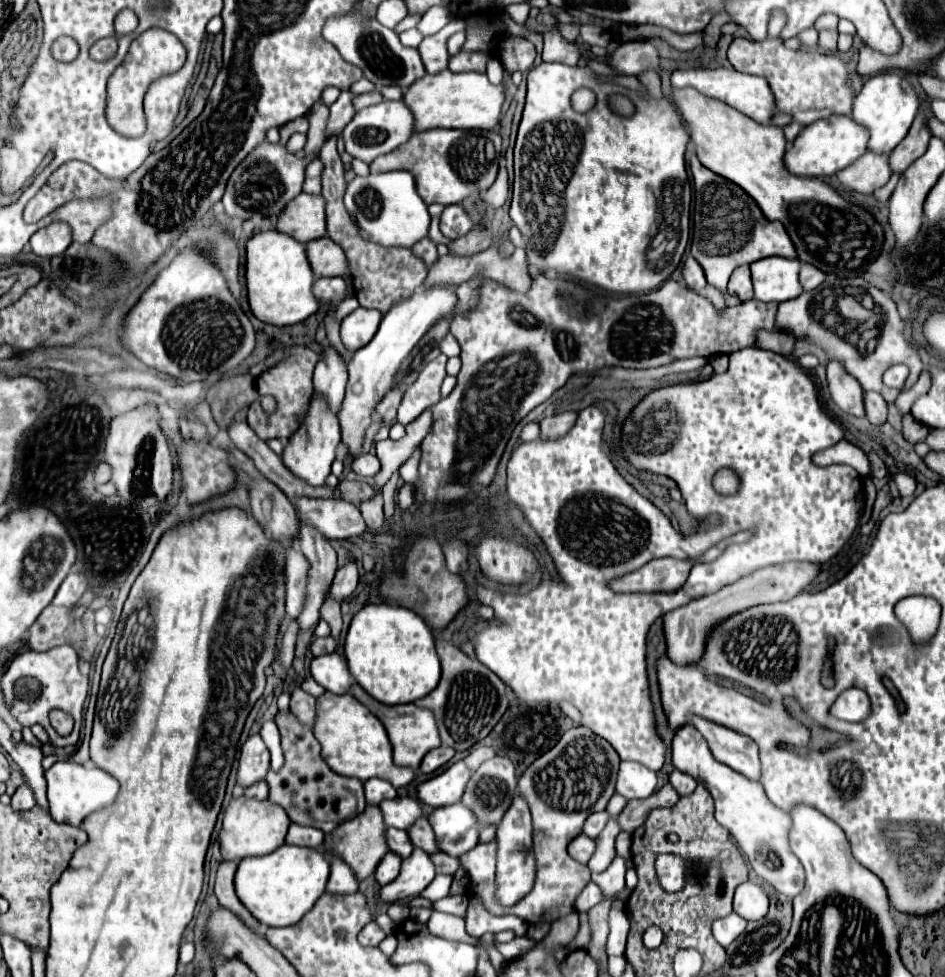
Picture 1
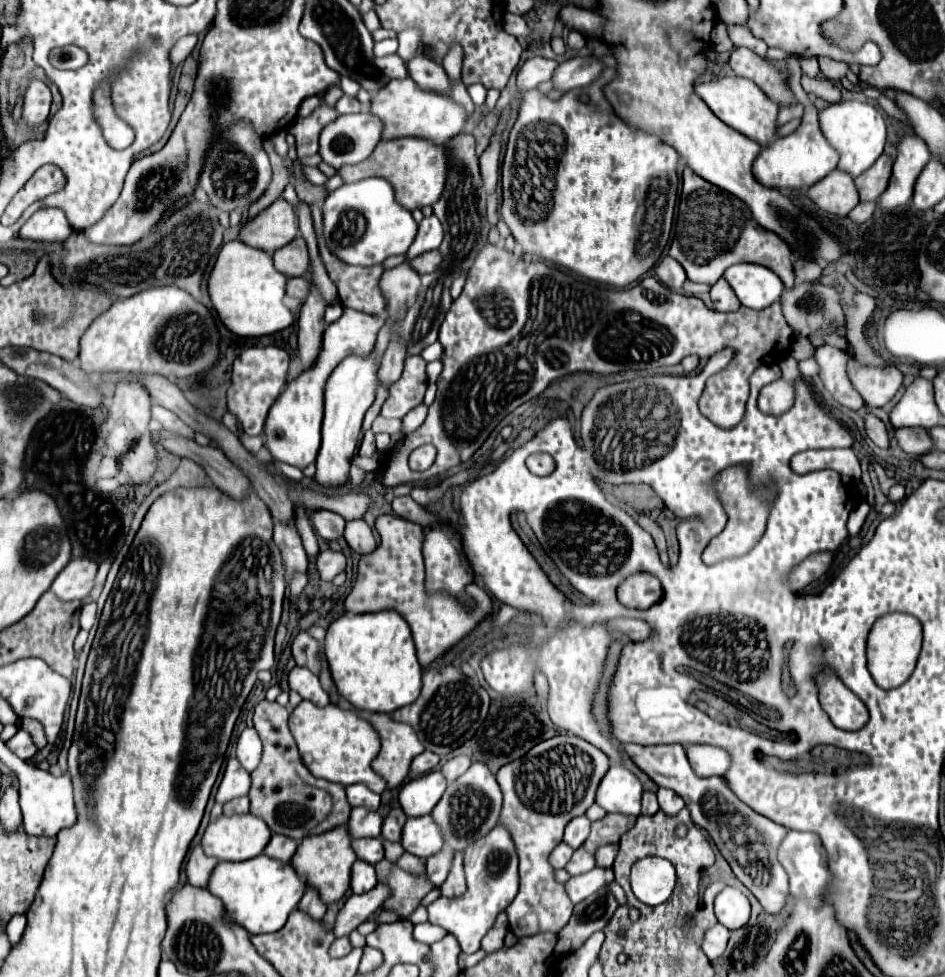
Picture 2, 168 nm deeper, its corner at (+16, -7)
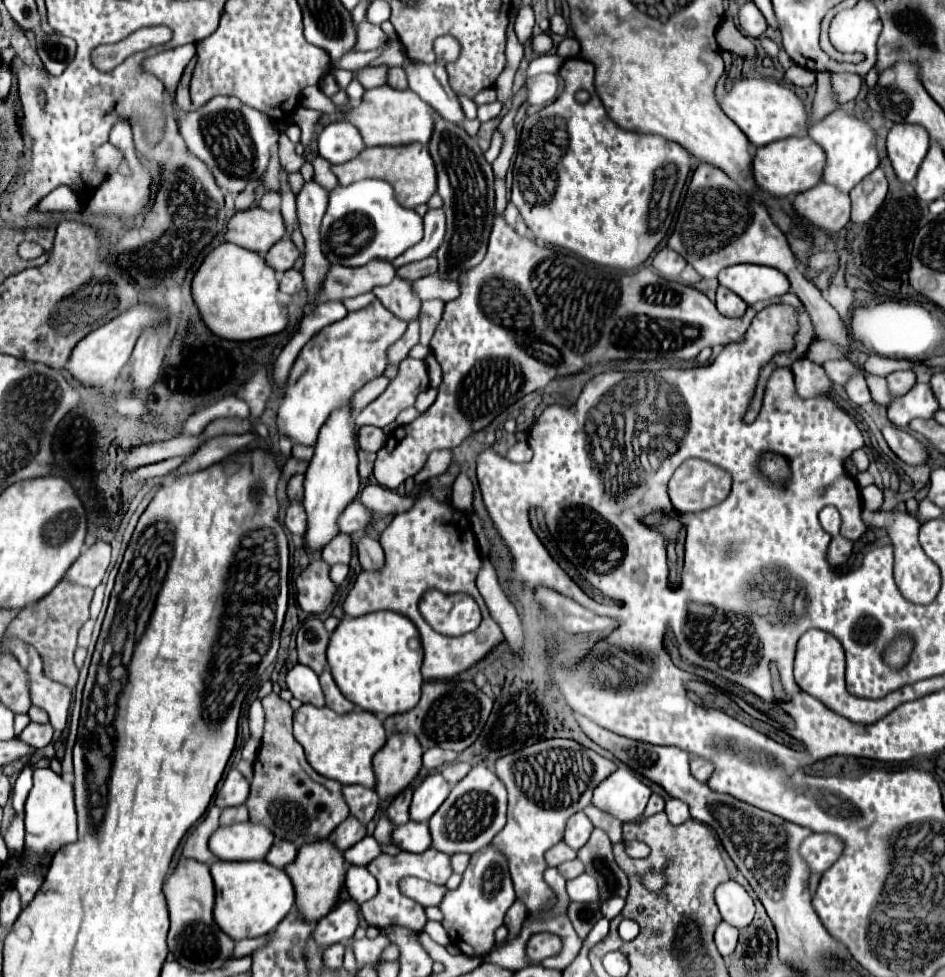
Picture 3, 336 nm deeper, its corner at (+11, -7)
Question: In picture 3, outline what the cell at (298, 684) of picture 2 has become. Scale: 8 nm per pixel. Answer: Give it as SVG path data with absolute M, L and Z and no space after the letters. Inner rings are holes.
M295 664L287 672L287 688L291 690L293 698L301 700L303 704L313 704L313 706L325 706L325 696L319 684L317 674L303 664Z

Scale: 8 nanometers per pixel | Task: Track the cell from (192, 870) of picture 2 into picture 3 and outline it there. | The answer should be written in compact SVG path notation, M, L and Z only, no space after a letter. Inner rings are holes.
M211 806L207 810L207 814L195 824L195 828L189 830L185 844L183 844L183 856L185 858L193 858L199 862L211 862L213 860L213 854L207 848L207 840L219 828L219 814L221 814L221 808Z

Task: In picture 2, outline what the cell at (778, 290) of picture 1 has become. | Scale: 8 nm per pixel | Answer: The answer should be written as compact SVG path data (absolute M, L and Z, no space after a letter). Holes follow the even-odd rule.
M734 264L724 272L724 278L736 292L742 306L762 310L780 300L784 292L782 280L760 264Z

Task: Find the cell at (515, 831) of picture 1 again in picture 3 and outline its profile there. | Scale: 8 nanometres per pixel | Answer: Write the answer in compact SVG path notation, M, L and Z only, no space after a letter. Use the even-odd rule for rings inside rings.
M491 846L473 854L459 888L447 892L443 902L439 904L439 910L445 916L443 928L447 930L451 944L457 946L465 956L485 956L495 944L493 934L503 924L505 912L513 902L515 890L505 856L501 852L495 852Z

